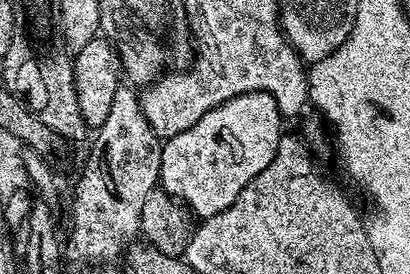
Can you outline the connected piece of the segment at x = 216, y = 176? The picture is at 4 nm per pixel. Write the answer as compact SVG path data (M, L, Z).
M268 92L238 94L214 106L190 130L182 130L182 134L163 141L159 187L183 202L193 217L222 214L248 183L274 162L282 135L280 123L278 102Z

